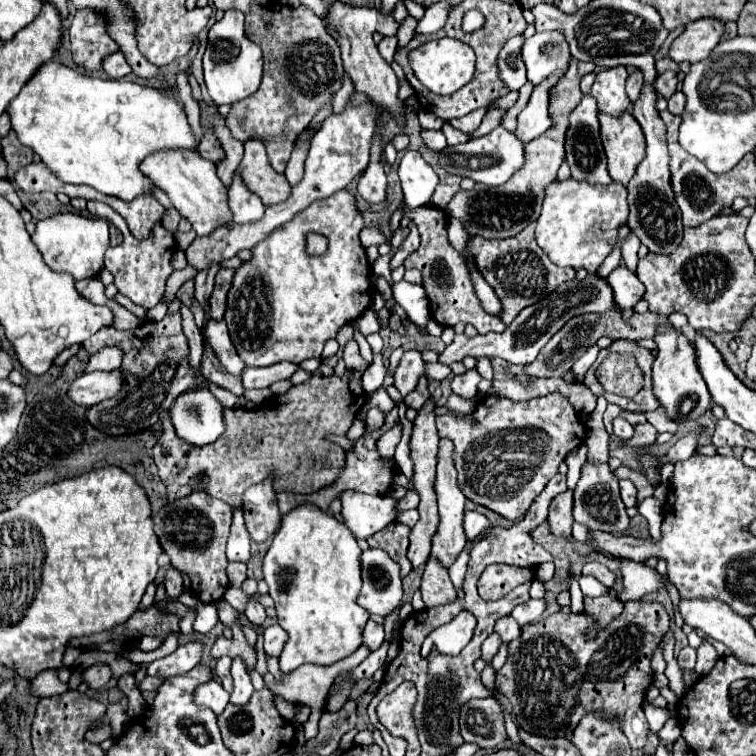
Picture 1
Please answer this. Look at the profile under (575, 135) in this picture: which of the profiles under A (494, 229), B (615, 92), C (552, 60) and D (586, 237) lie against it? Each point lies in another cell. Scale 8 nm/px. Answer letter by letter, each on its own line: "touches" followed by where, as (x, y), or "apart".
A: touches (567, 127)
B: touches (595, 101)
C: apart
D: touches (589, 182)

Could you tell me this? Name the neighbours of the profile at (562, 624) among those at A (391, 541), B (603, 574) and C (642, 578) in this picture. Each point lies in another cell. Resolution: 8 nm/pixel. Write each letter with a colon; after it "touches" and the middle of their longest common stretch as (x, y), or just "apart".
A: apart
B: apart
C: touches (632, 600)

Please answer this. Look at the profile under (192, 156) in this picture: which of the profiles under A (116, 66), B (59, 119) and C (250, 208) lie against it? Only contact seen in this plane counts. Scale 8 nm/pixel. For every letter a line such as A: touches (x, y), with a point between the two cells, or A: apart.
A: apart
B: touches (156, 151)
C: touches (229, 208)

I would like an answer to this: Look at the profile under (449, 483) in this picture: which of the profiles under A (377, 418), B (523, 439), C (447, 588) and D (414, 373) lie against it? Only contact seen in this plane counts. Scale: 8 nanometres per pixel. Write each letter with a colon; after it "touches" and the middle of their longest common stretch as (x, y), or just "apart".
A: apart
B: touches (454, 465)
C: touches (439, 560)
D: apart

